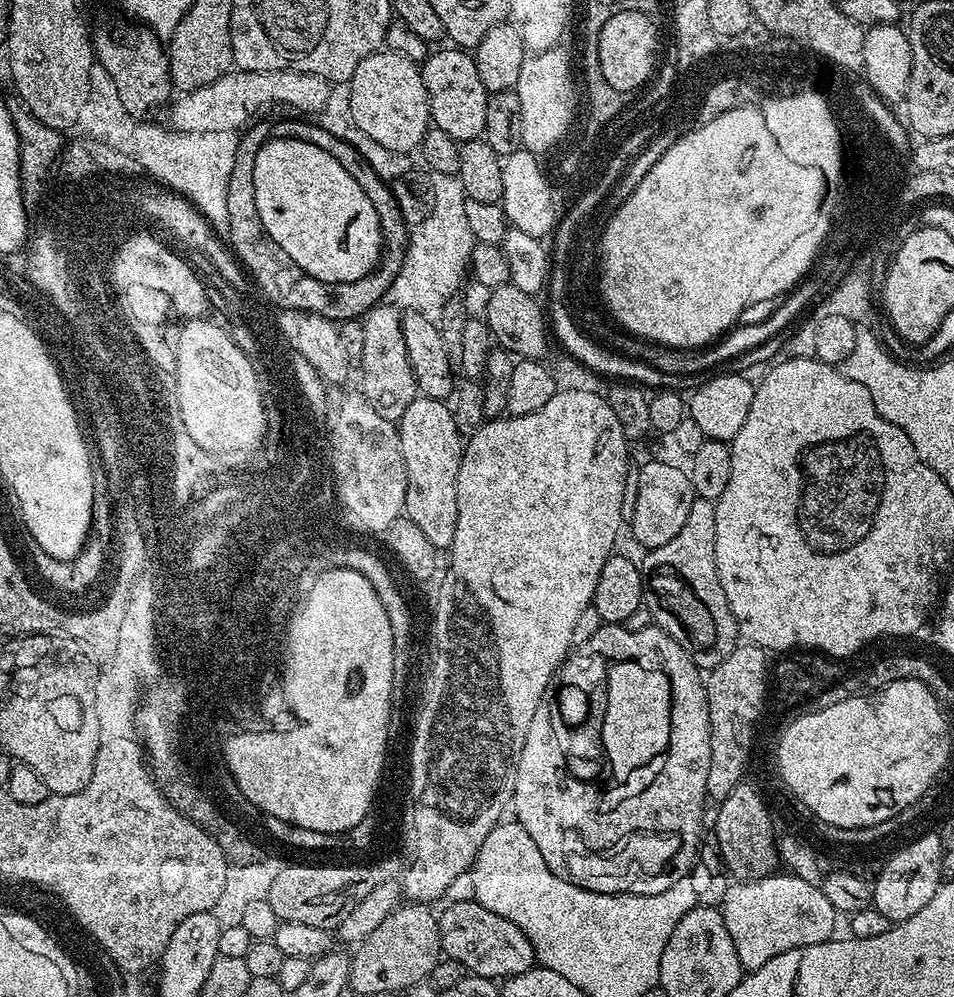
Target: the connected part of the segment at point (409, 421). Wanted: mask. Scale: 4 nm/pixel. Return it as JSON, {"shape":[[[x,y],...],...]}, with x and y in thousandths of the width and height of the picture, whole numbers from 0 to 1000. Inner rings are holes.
{"shape":[[[437,396],[426,415],[417,422],[419,442],[421,443],[421,463],[426,463],[426,504],[423,517],[434,528],[447,536],[447,541],[458,552],[473,551],[476,544],[476,532],[480,528],[480,467],[484,467],[487,438],[482,436],[480,427],[476,427],[476,415],[466,402],[456,401],[450,397]]]}

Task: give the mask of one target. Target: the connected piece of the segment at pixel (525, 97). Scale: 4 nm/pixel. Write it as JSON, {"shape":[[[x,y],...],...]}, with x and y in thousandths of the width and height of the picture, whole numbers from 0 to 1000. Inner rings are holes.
{"shape":[[[590,47],[574,48],[570,52],[550,55],[547,70],[543,74],[540,92],[543,102],[547,102],[547,145],[555,151],[568,149],[579,144],[585,136],[593,133],[595,121],[605,115],[606,94],[604,84],[600,81],[600,60],[590,52]]]}

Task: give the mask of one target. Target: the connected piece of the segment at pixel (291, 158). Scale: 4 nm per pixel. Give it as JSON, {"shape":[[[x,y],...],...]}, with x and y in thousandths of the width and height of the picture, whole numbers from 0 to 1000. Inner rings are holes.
{"shape":[[[305,134],[292,136],[278,142],[275,150],[270,150],[270,158],[266,158],[264,194],[279,235],[287,239],[287,243],[291,243],[291,247],[296,247],[296,251],[300,251],[300,255],[304,255],[321,275],[343,285],[371,283],[388,275],[399,264],[400,246],[404,244],[392,203],[384,199],[379,187],[367,179],[358,162],[346,158],[338,146],[317,142]]]}

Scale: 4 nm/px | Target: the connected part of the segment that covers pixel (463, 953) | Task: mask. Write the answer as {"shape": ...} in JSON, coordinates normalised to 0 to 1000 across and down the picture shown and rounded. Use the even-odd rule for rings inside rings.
{"shape":[[[498,901],[478,903],[464,916],[460,916],[461,954],[469,962],[484,965],[487,976],[496,979],[508,979],[510,983],[523,984],[525,981],[542,979],[556,973],[562,966],[562,954],[556,949],[556,941],[547,937],[547,933],[539,925],[518,917],[518,913],[509,913]]]}

